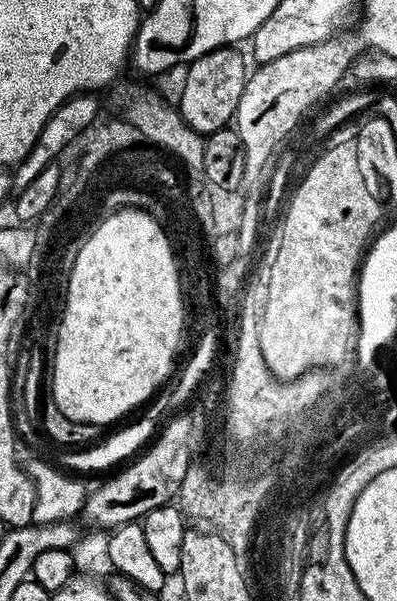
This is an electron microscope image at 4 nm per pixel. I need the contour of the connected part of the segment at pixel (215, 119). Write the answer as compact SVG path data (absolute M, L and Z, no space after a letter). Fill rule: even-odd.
M222 47L188 62L184 70L185 82L181 85L179 112L182 122L193 128L194 134L208 135L226 128L236 118L239 99L243 99L247 69L240 48Z

